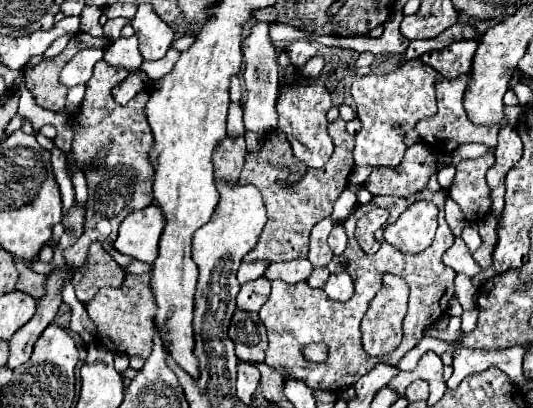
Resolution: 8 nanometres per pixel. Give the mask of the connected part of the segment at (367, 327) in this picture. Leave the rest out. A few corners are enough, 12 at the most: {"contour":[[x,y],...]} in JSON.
{"contour":[[382,275],[383,287],[361,323],[363,347],[383,357],[401,343],[407,283]]}

